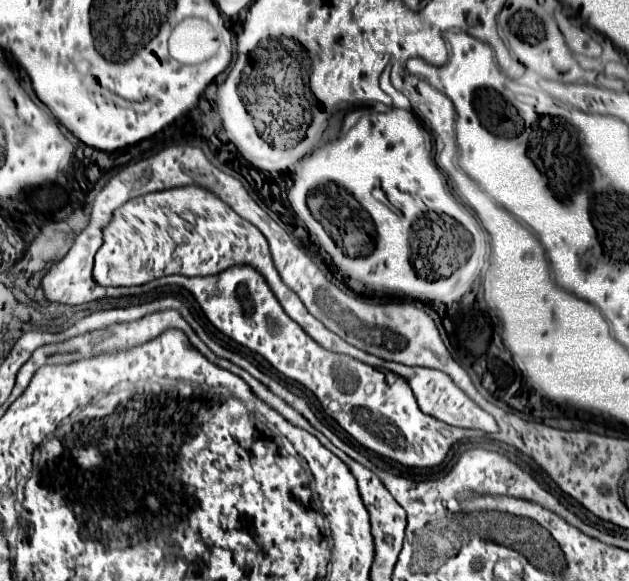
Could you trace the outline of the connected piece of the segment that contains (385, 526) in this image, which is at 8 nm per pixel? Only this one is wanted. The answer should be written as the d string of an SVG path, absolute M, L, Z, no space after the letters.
M330 447L352 471L352 475L358 481L358 489L362 495L364 505L370 511L370 523L372 523L372 535L374 537L404 537L406 529L406 511L402 505L390 495L390 491L384 487L384 483L364 465L348 457L338 447Z

